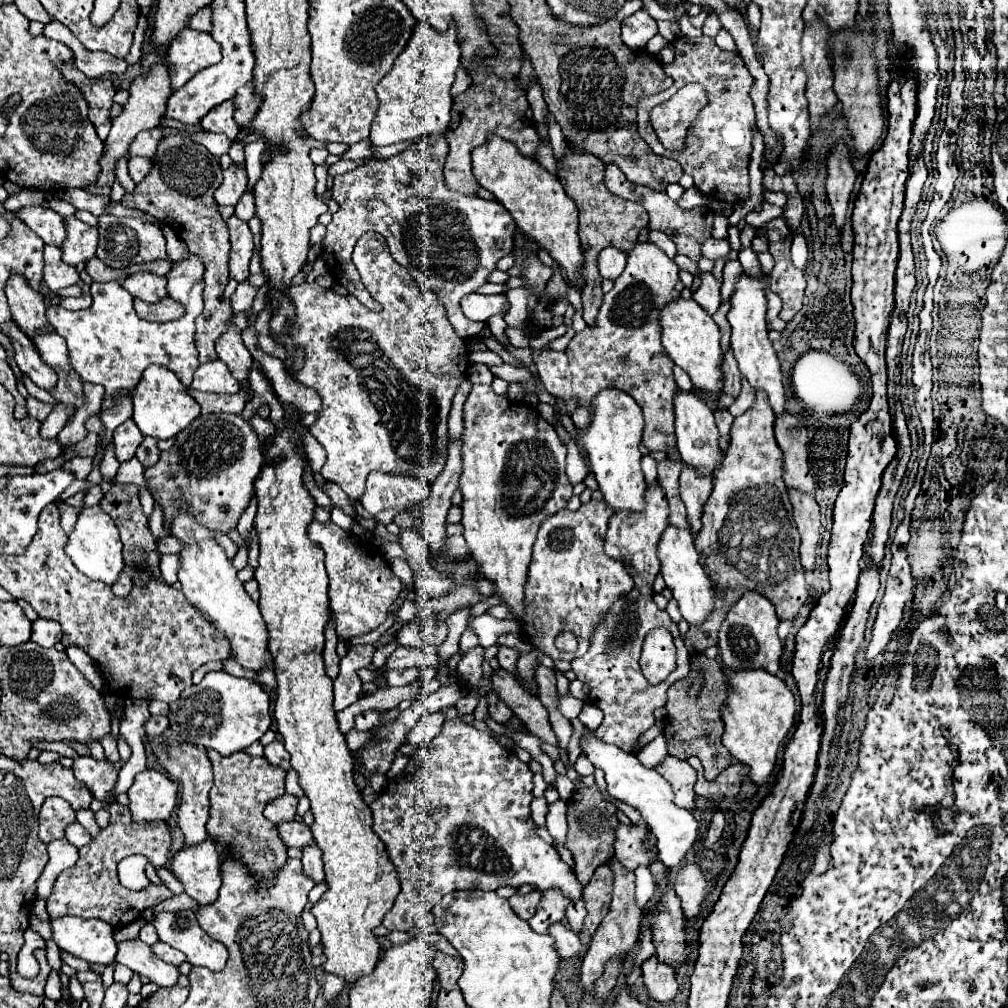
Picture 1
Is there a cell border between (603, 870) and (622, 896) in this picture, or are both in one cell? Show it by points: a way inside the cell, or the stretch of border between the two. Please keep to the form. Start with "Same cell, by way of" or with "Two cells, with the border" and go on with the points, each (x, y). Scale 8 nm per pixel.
Two cells, with the border (587, 948), (590, 946), (592, 935), (597, 931), (603, 918), (609, 913), (609, 906), (611, 905), (614, 876), (611, 867), (607, 863)

